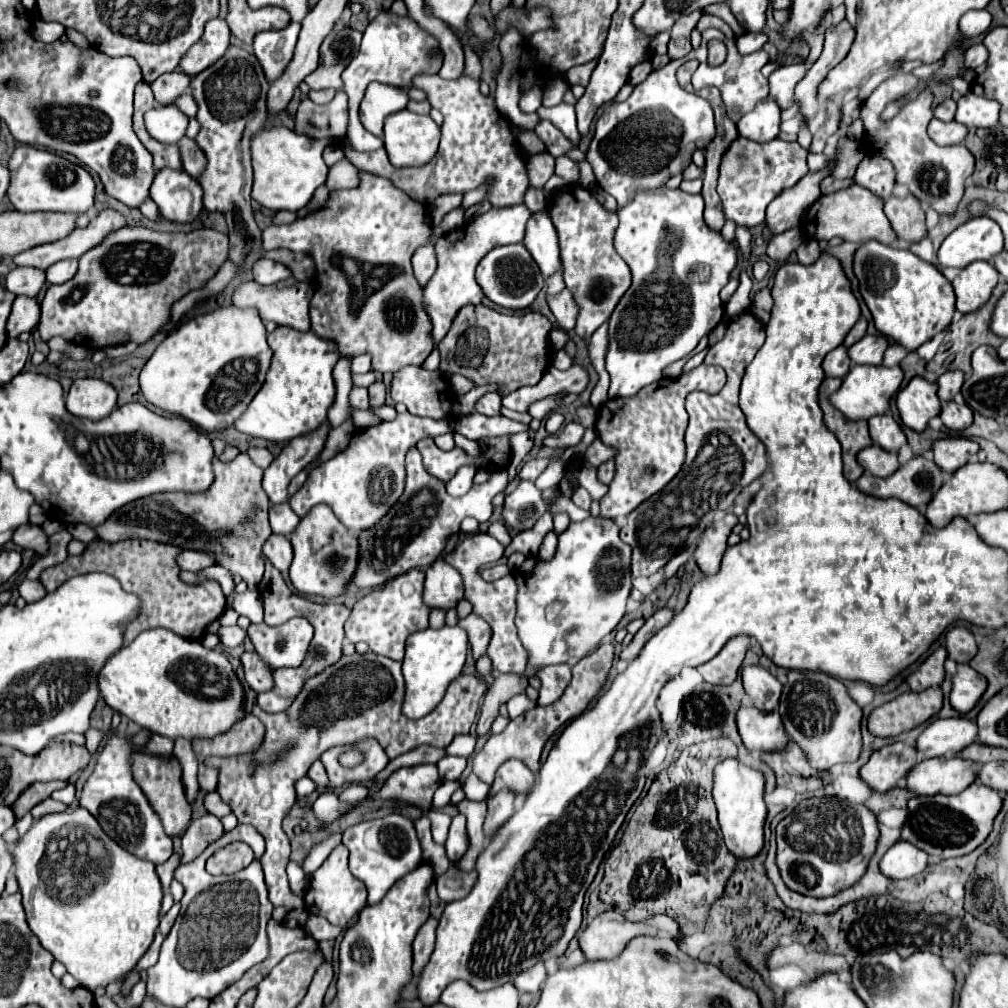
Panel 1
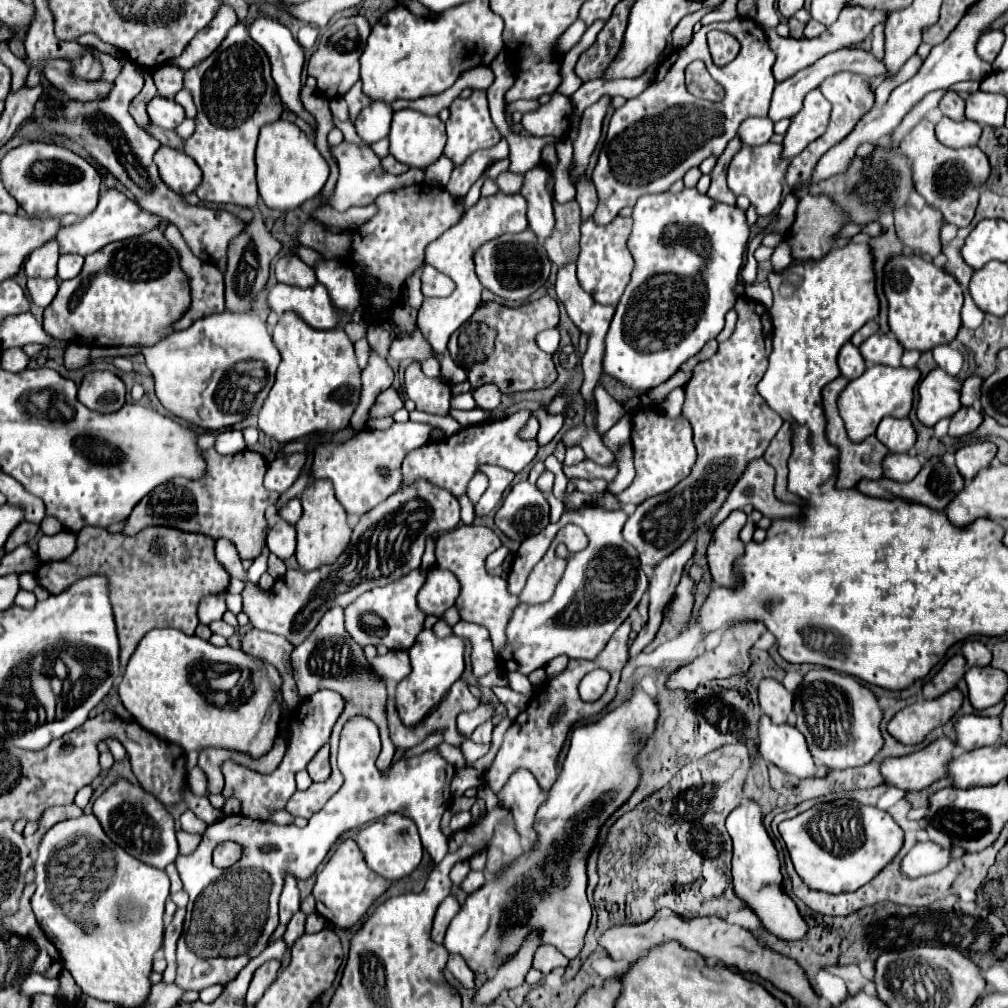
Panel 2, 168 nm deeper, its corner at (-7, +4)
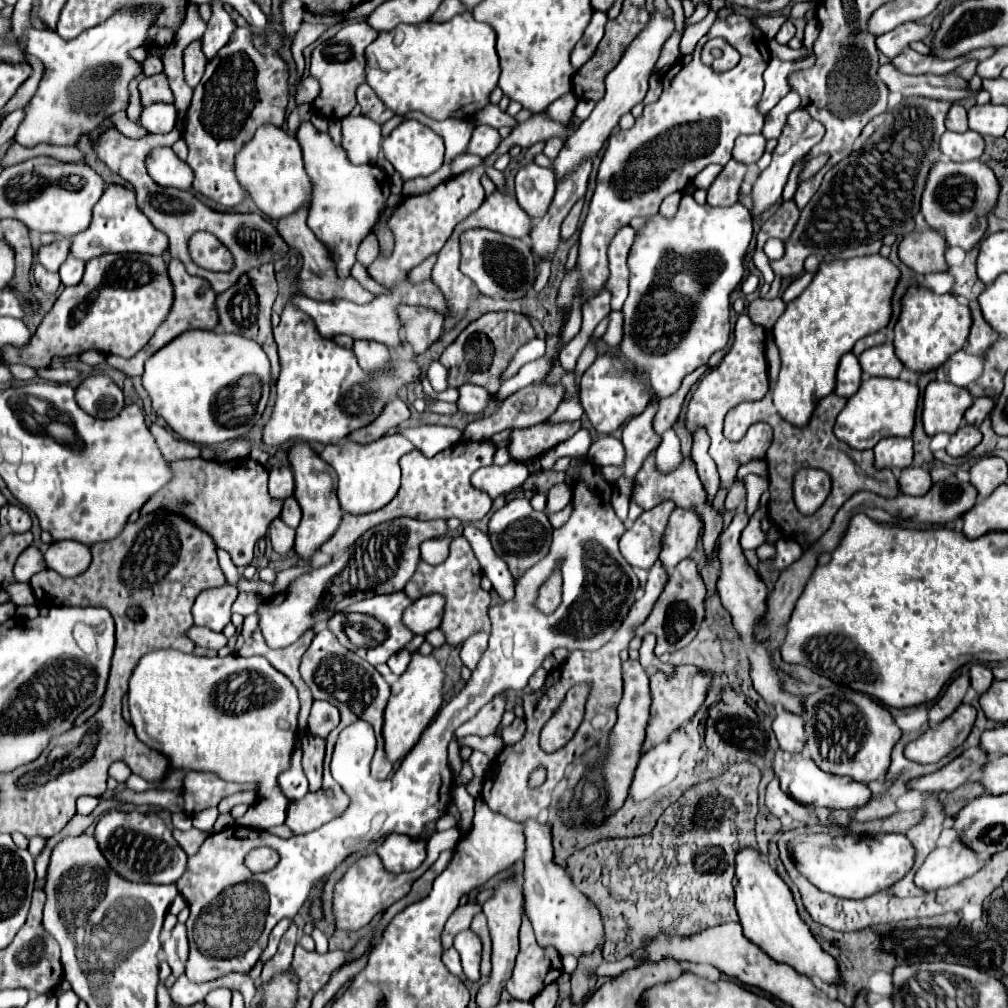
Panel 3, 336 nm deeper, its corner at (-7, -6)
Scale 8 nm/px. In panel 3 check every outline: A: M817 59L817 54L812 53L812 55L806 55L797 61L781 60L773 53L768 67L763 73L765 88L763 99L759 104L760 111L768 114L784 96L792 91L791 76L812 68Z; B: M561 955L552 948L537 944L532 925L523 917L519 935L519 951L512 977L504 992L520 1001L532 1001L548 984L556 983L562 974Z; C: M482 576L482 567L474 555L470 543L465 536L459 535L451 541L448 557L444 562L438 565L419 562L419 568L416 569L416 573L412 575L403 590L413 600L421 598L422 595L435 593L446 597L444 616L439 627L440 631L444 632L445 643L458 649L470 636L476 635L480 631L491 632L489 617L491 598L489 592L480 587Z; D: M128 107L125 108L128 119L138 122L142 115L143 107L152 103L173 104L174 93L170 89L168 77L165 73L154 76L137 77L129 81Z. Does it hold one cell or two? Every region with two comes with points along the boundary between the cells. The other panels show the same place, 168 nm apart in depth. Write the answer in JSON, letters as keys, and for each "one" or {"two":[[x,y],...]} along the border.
{"A":"one","B":"one","C":"one","D":{"two":[[141,77],[138,82],[138,89],[142,97],[143,106]]}}

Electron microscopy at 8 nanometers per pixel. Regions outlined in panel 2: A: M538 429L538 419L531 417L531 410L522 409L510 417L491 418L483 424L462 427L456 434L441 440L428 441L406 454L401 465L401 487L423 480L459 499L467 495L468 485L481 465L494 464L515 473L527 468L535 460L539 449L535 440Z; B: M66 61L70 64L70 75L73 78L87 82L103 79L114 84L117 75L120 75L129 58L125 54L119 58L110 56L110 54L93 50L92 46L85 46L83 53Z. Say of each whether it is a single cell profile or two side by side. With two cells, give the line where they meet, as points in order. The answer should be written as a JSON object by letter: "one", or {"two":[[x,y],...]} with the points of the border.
{"A":{"two":[[531,417],[519,429],[517,435],[525,440],[534,439]]},"B":{"two":[[94,50],[93,53],[100,60],[100,66],[103,69],[103,78]]}}

